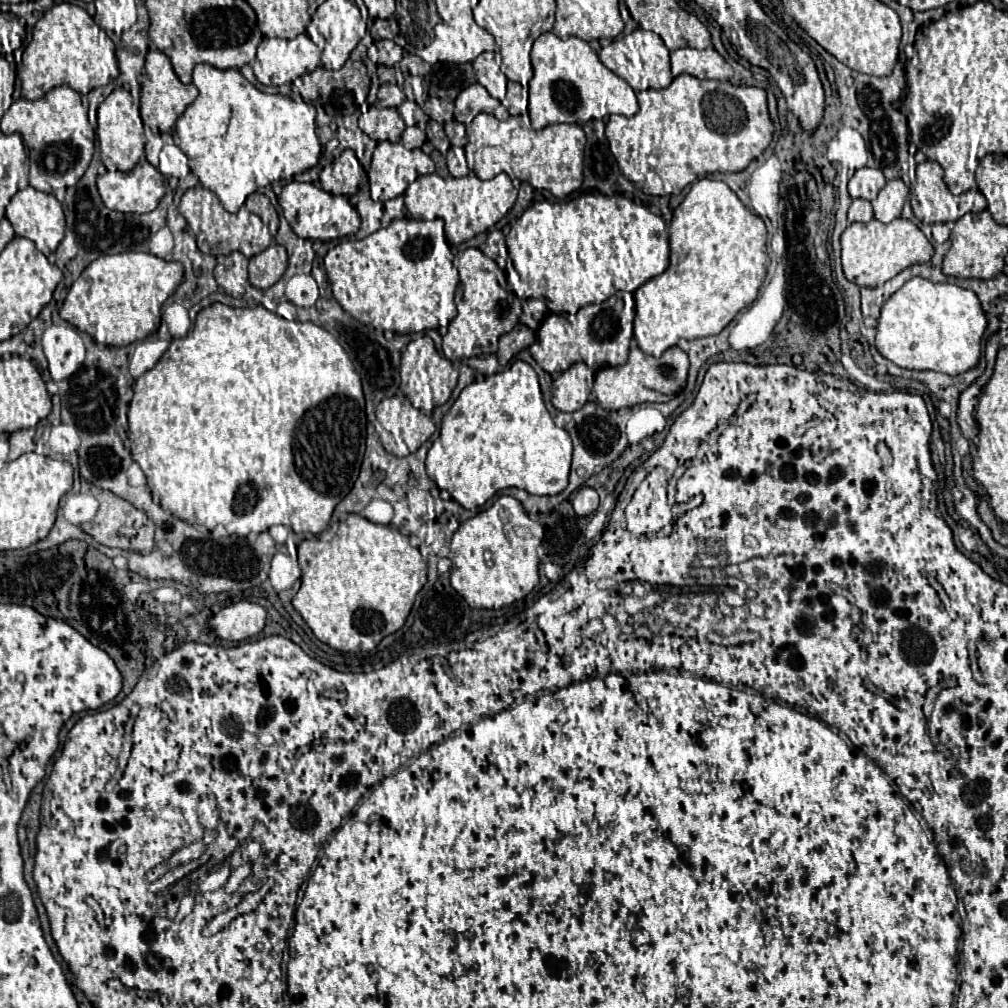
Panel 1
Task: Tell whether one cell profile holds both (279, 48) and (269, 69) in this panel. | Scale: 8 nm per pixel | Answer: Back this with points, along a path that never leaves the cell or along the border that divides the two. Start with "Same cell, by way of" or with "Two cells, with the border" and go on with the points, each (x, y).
Same cell, by way of (279, 59)

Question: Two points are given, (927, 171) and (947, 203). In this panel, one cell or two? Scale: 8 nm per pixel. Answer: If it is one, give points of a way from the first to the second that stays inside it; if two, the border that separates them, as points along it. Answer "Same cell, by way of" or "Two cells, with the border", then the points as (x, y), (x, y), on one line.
Same cell, by way of (935, 187)

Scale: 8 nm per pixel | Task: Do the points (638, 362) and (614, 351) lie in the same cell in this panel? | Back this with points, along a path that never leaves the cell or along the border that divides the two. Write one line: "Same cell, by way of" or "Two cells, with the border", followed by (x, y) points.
Two cells, with the border (594, 372), (601, 370), (602, 368), (623, 366), (624, 364), (626, 364), (629, 358), (629, 349), (631, 349), (633, 345)

